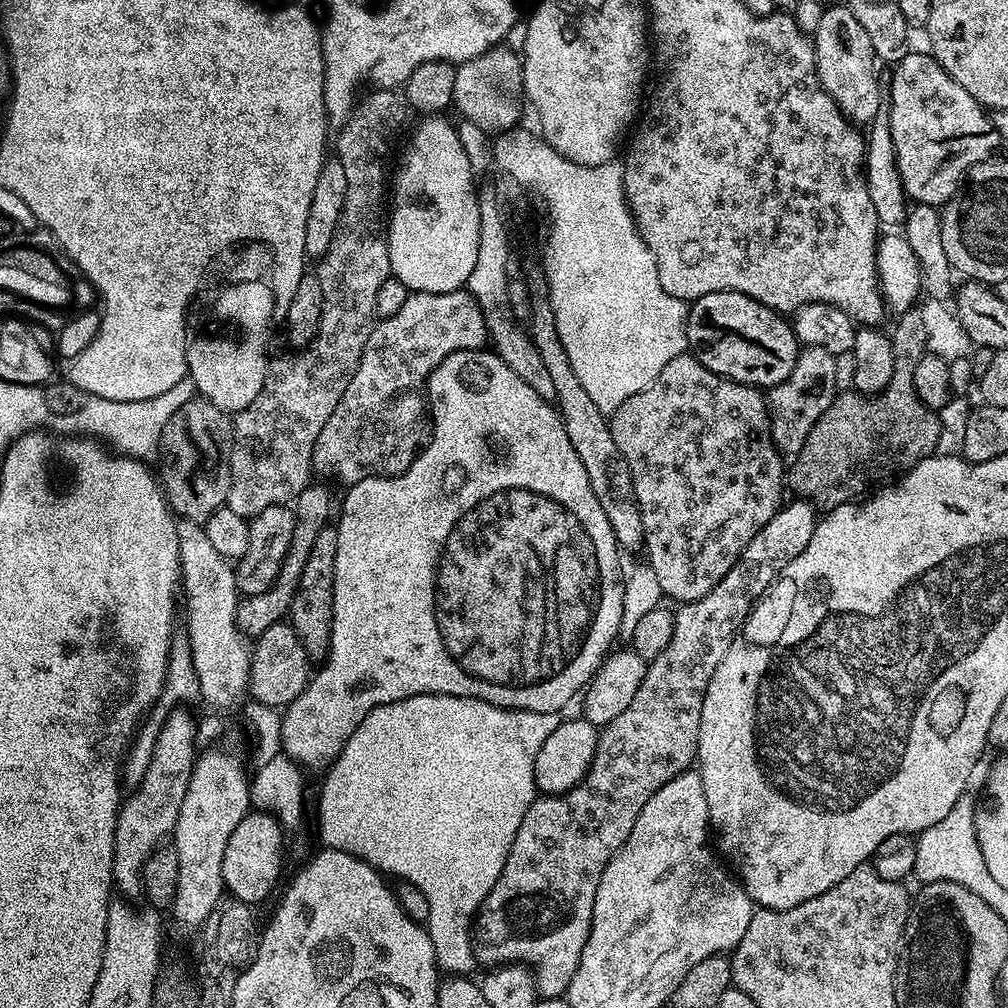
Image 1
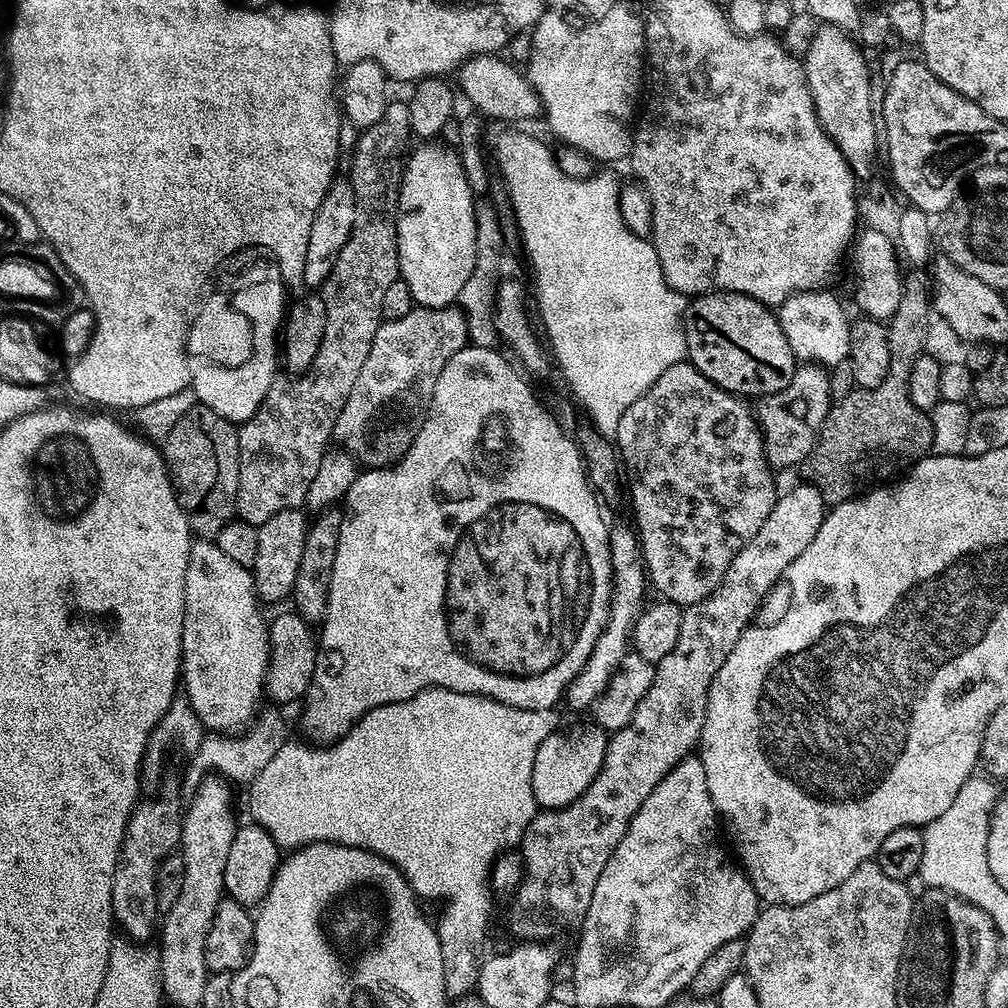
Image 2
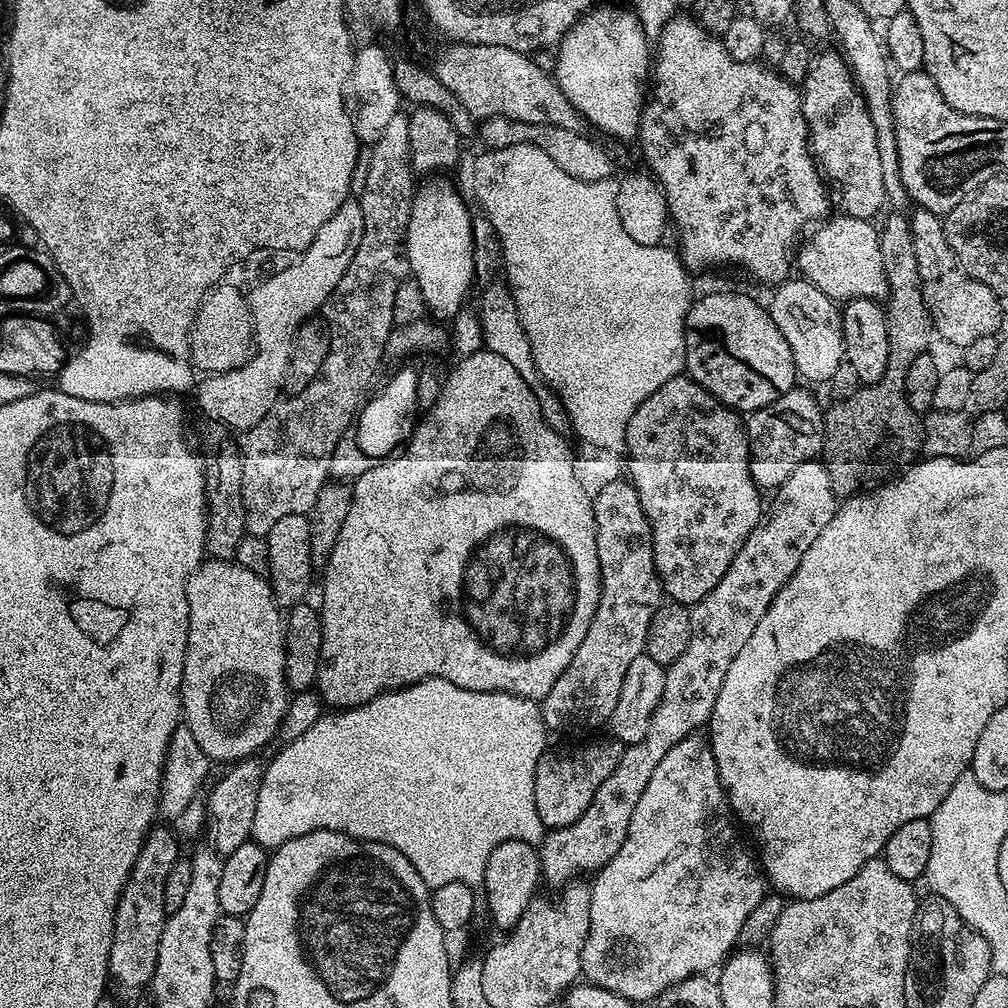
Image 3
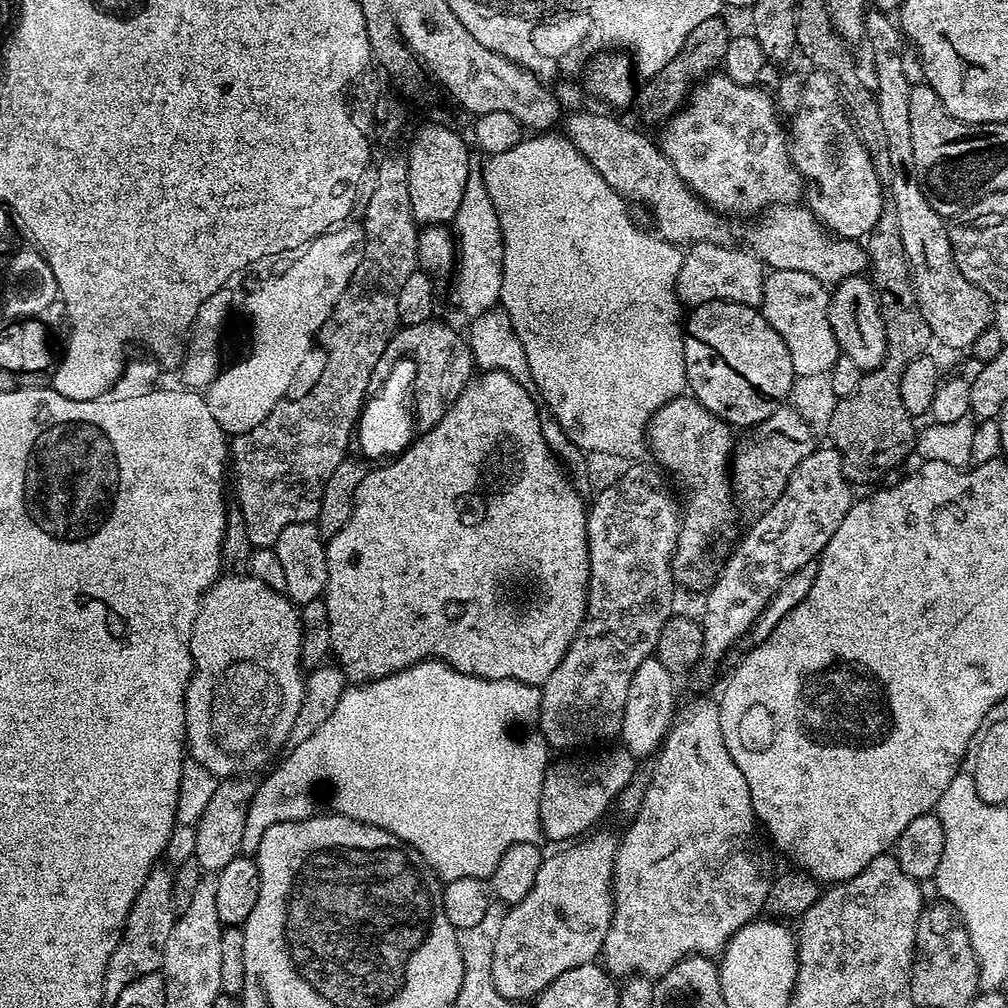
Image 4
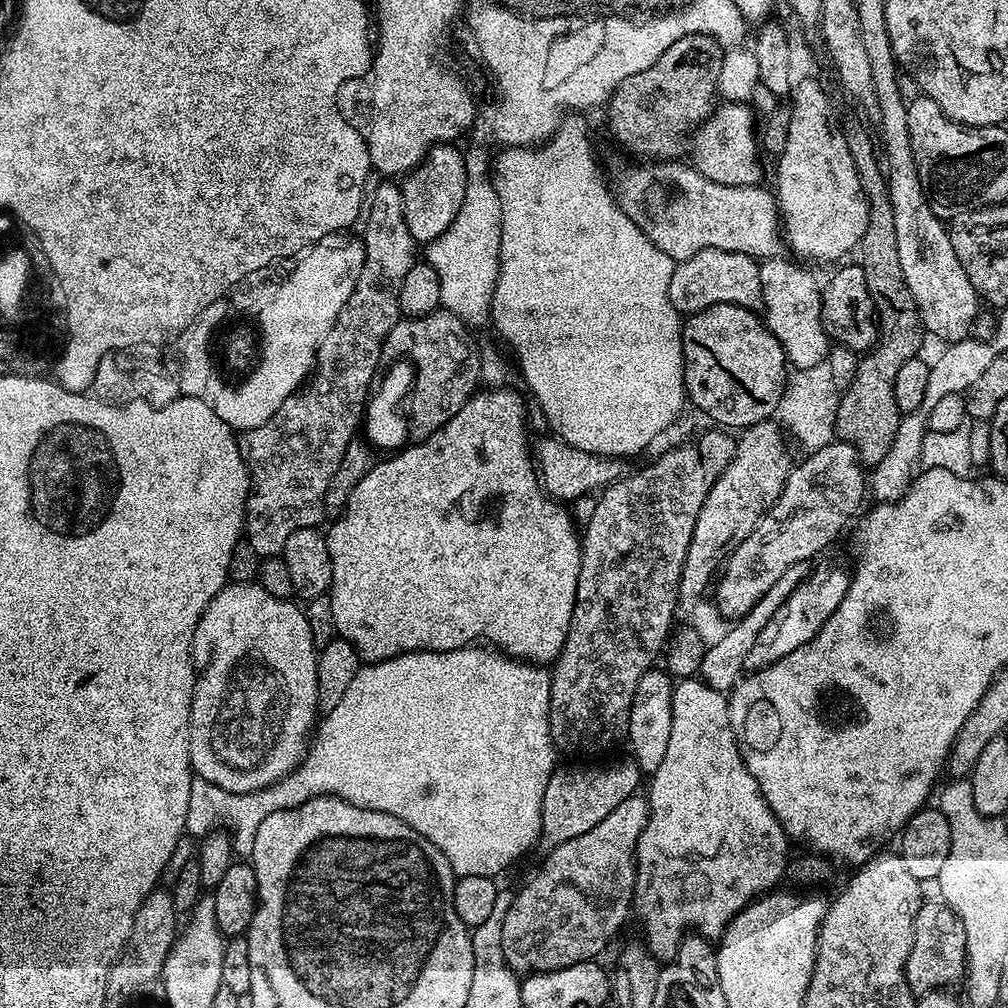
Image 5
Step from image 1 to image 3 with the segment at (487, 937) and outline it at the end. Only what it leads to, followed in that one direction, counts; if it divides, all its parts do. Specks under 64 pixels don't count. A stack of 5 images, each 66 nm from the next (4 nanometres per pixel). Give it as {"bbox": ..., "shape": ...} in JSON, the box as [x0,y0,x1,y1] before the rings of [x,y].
{"bbox":[538,459,838,886],"shape":[[[819,459],[807,460],[799,464],[792,471],[784,483],[775,489],[776,497],[772,500],[773,512],[767,513],[766,519],[756,525],[756,529],[746,538],[742,550],[730,562],[730,570],[722,574],[722,582],[706,594],[704,600],[691,605],[692,613],[692,637],[686,646],[686,650],[679,656],[673,664],[666,668],[666,690],[662,690],[662,698],[652,715],[650,730],[646,738],[637,744],[629,744],[625,747],[621,760],[617,768],[600,786],[594,794],[593,801],[586,807],[585,812],[577,821],[564,825],[561,828],[553,828],[545,835],[538,845],[540,856],[540,871],[545,881],[563,886],[575,881],[583,872],[595,874],[603,868],[614,854],[622,846],[626,834],[630,830],[630,818],[634,814],[634,806],[638,806],[638,798],[642,798],[642,790],[650,782],[650,774],[658,767],[658,762],[666,758],[670,746],[678,746],[682,738],[693,735],[700,727],[707,725],[712,719],[714,702],[718,698],[718,690],[722,686],[722,678],[726,678],[726,670],[730,670],[730,662],[734,662],[734,654],[746,646],[746,638],[754,634],[754,626],[762,622],[762,614],[766,614],[768,607],[772,605],[772,600],[780,593],[782,586],[798,570],[802,558],[810,546],[814,546],[814,540],[834,518],[838,507],[838,497],[832,488],[828,465]]]}

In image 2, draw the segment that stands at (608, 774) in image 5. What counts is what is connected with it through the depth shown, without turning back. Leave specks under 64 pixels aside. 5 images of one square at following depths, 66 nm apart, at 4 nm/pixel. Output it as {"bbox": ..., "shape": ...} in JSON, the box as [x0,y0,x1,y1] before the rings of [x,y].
{"bbox":[531,725,609,810],"shape":[[[600,725],[574,726],[568,730],[557,730],[542,740],[531,767],[531,790],[537,805],[544,810],[564,808],[576,801],[597,777],[605,751],[608,749],[609,733]]]}

